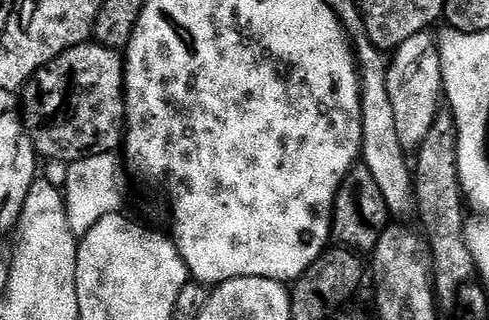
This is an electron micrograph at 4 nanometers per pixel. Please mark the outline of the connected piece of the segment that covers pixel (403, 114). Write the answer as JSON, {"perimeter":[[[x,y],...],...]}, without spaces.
{"perimeter":[[[411,38],[397,46],[388,63],[388,91],[390,104],[394,104],[394,124],[398,128],[398,140],[405,148],[418,148],[426,140],[431,125],[442,110],[442,91],[444,88],[442,64],[440,56],[430,45],[423,46],[423,41]]]}

